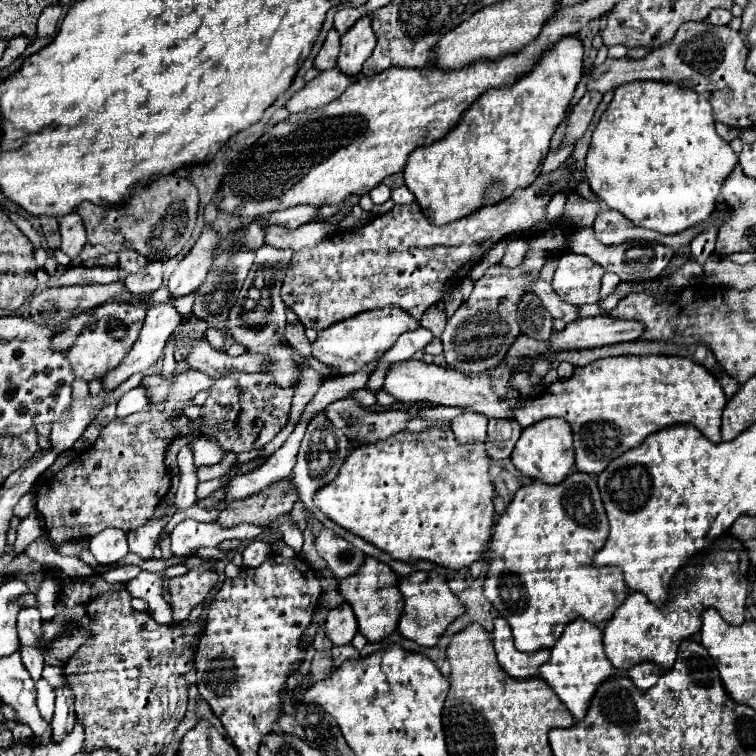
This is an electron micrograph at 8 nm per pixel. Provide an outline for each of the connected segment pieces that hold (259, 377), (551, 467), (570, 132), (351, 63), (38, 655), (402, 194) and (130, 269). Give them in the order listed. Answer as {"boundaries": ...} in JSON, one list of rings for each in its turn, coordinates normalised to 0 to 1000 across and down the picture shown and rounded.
{"boundaries":[[[[302,492],[283,505],[278,524],[265,540],[265,574],[286,582],[299,598],[331,598],[352,590],[384,553],[389,511],[368,511],[357,495]]],[[[722,553],[690,569],[688,582],[677,598],[680,616],[698,632],[720,640],[741,640],[751,627],[759,624],[759,590],[754,561],[743,553]]],[[[775,122],[770,127],[770,132],[751,151],[751,169],[749,169],[746,185],[751,185],[751,188],[765,185],[775,175],[778,164],[786,156],[786,148],[788,148],[794,132],[796,132],[796,124],[794,122]]],[[[481,21],[468,32],[468,37],[463,37],[452,48],[452,63],[444,90],[471,103],[479,95],[479,85],[492,71],[495,61],[497,61],[497,48],[489,37],[489,21]]],[[[29,854],[26,864],[29,876],[40,890],[41,897],[49,902],[56,896],[57,882],[60,880],[57,860],[46,854]]],[[[529,246],[529,249],[521,249],[519,251],[519,265],[524,270],[545,270],[548,267],[548,259],[545,259],[545,254],[537,246]]],[[[175,328],[159,331],[159,354],[161,354],[167,362],[180,362],[180,360],[185,360],[190,352],[193,352],[193,344],[190,344],[190,339],[185,339],[180,331],[175,331]]]]}

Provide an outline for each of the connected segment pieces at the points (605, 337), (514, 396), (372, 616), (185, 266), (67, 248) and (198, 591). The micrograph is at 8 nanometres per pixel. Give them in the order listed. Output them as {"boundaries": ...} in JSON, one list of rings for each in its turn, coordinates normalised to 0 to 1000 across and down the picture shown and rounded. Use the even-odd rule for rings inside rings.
{"boundaries":[[[[804,415],[786,421],[767,421],[749,431],[743,439],[728,444],[728,455],[735,463],[765,463],[765,460],[791,460],[817,452],[839,452],[849,444],[852,429],[841,423],[815,423]]],[[[537,476],[524,481],[519,489],[513,489],[513,497],[508,503],[508,516],[524,524],[534,534],[585,534],[585,537],[608,537],[616,542],[624,542],[630,548],[640,548],[646,553],[677,553],[677,545],[683,537],[690,534],[688,519],[675,508],[675,500],[680,492],[667,492],[667,487],[675,487],[672,481],[661,481],[661,487],[651,489],[651,497],[646,492],[635,497],[611,495],[590,484],[577,481],[561,481],[556,476]]],[[[484,738],[481,751],[476,751],[474,759],[450,767],[450,786],[468,804],[468,812],[474,817],[474,833],[479,841],[487,844],[487,849],[503,849],[524,833],[534,799],[526,780],[526,762],[513,746],[497,738]]],[[[270,296],[265,315],[259,317],[254,331],[238,347],[235,357],[230,357],[230,362],[222,370],[222,381],[230,389],[230,394],[257,386],[270,373],[283,331],[288,328],[288,320],[291,320],[291,312],[283,304],[283,299]]],[[[93,280],[90,286],[77,288],[77,294],[79,294],[79,310],[82,310],[79,331],[93,341],[101,341],[114,323],[114,307],[111,307],[108,291],[106,286],[101,286],[101,280]]],[[[254,751],[243,762],[225,765],[225,802],[230,823],[238,825],[249,820],[254,804],[265,799],[288,772],[291,762],[278,751]]]]}

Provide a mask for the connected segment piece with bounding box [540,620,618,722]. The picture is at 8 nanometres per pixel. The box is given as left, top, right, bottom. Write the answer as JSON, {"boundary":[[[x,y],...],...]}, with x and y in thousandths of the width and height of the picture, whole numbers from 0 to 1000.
{"boundary":[[[759,820],[746,831],[746,839],[728,860],[728,865],[730,865],[728,876],[714,881],[714,894],[730,907],[738,923],[759,944],[759,952],[767,955],[772,950],[772,942],[778,942],[778,931],[783,929],[788,910],[799,899],[817,892],[817,886],[810,884],[807,873],[802,870],[799,852],[796,852],[796,833],[791,828],[783,828],[775,820]]]}

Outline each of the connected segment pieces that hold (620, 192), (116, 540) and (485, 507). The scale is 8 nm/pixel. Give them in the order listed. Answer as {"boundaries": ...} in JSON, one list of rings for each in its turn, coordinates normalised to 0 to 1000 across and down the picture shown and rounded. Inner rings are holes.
{"boundaries":[[[[841,106],[841,108],[831,108],[815,116],[812,130],[804,140],[804,146],[796,151],[786,177],[783,177],[783,188],[775,204],[775,233],[778,233],[778,243],[783,249],[783,254],[788,257],[791,265],[796,265],[804,275],[812,275],[817,280],[823,280],[833,294],[839,294],[841,299],[849,302],[860,302],[876,310],[899,310],[915,299],[923,299],[926,294],[931,294],[950,270],[952,262],[952,249],[955,241],[960,238],[963,228],[968,228],[968,222],[976,217],[976,206],[971,204],[971,198],[966,196],[963,188],[958,188],[944,169],[944,156],[942,156],[942,140],[937,138],[937,132],[931,132],[931,127],[921,127],[921,122],[907,119],[907,116],[897,116],[889,111],[878,111],[878,108],[862,108],[862,106]]],[[[140,698],[116,712],[116,728],[124,733],[130,746],[151,746],[169,733],[167,704],[156,698]]],[[[563,566],[563,569],[556,569],[556,571],[542,571],[542,569],[534,569],[534,571],[526,571],[526,574],[519,574],[516,579],[511,582],[503,582],[497,587],[481,587],[471,595],[463,598],[460,608],[452,614],[444,635],[434,643],[429,643],[423,651],[418,651],[415,656],[415,664],[418,669],[437,685],[442,688],[447,696],[463,701],[466,706],[481,712],[484,717],[495,720],[497,725],[508,728],[511,733],[516,733],[519,738],[524,741],[532,741],[532,743],[550,743],[550,741],[566,741],[571,746],[579,746],[579,749],[587,749],[587,751],[595,751],[595,754],[611,754],[611,751],[622,751],[630,741],[635,741],[643,730],[643,722],[651,712],[651,696],[653,696],[653,656],[656,656],[656,646],[653,646],[653,638],[648,635],[648,627],[646,627],[646,619],[648,619],[648,603],[643,601],[643,593],[640,593],[640,585],[622,585],[622,587],[608,587],[601,574],[595,569],[582,569],[582,566]]]]}

